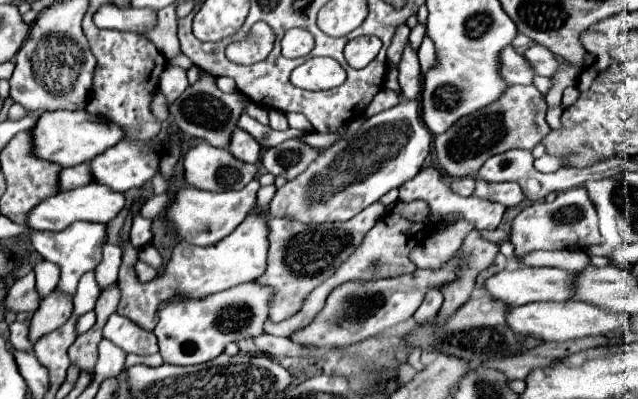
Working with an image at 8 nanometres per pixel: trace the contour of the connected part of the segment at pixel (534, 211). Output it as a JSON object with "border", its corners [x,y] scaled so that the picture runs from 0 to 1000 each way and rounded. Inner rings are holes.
{"border":[[[895,471],[889,481],[873,486],[873,496],[867,506],[839,506],[826,521],[820,521],[801,566],[801,607],[807,617],[807,642],[820,647],[823,637],[835,632],[835,627],[914,627],[923,612],[945,612],[961,591],[961,574],[967,574],[967,536],[970,531],[953,531],[950,544],[944,546],[929,516],[929,506],[920,491],[917,471]]]}

